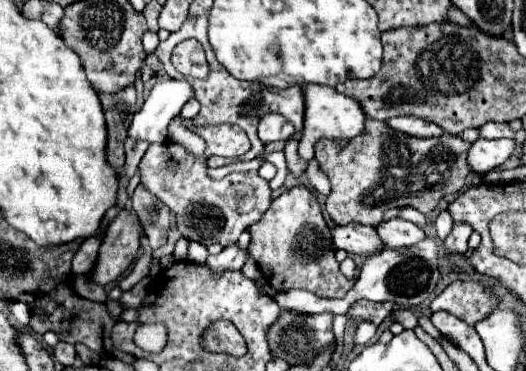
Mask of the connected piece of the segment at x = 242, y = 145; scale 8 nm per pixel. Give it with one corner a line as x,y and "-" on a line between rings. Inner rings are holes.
216,124
208,126
212,134
208,134
208,158
210,156
226,156
238,159
250,150
250,140
240,126
234,124

